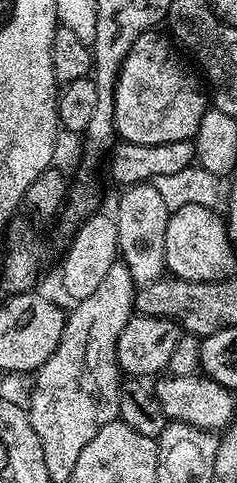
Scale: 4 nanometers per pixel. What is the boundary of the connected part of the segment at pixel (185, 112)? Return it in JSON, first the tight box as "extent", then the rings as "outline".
{"extent":[115,31,209,145],"outline":[[[159,31],[143,33],[129,47],[115,88],[115,132],[124,142],[156,145],[189,141],[201,127],[209,93],[204,82],[187,70],[178,52],[172,38],[162,37]]]}

